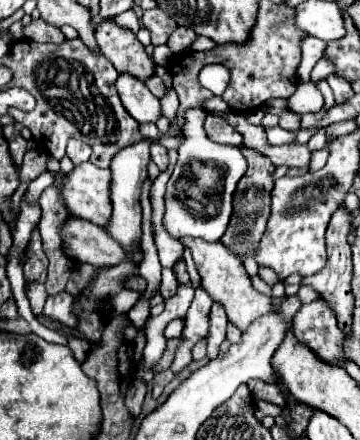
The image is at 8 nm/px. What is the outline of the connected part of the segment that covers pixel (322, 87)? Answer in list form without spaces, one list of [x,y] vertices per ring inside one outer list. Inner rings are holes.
[[[321,79],[317,82],[317,87],[321,91],[323,97],[324,97],[324,106],[323,110],[329,110],[331,107],[333,107],[335,103],[333,91],[331,90],[330,86],[326,82],[325,79]]]

